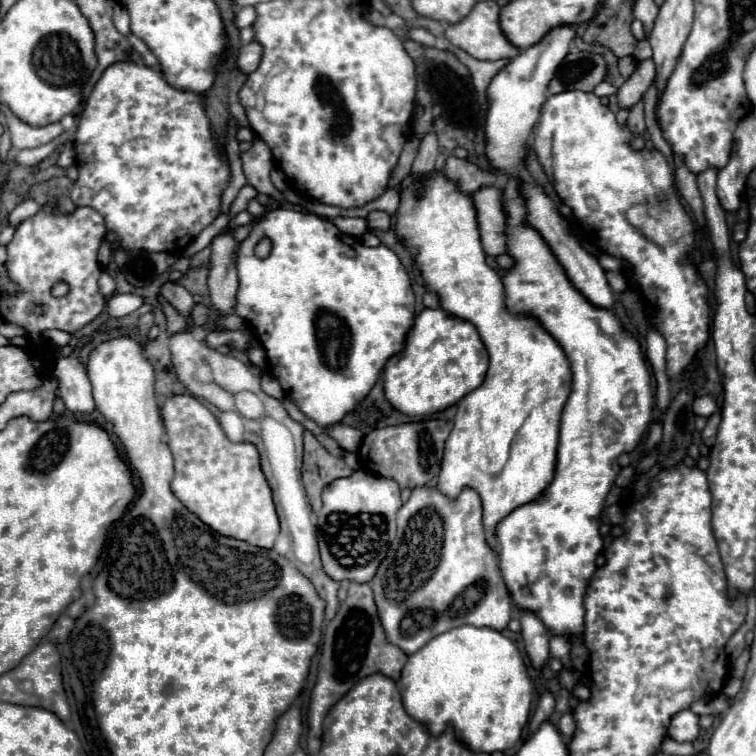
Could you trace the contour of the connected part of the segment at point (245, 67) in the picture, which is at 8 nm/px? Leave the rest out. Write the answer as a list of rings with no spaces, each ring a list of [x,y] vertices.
[[[250,42],[248,46],[242,46],[242,48],[240,48],[236,66],[238,66],[240,72],[250,74],[250,72],[254,72],[254,70],[258,68],[260,58],[262,58],[262,46],[256,44],[256,42]]]

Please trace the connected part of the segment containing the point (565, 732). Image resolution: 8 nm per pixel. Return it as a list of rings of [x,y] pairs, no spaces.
[[[567,712],[560,718],[560,724],[558,724],[558,730],[560,730],[560,734],[564,736],[564,738],[570,738],[572,734],[574,734],[574,718],[572,718],[572,713]]]

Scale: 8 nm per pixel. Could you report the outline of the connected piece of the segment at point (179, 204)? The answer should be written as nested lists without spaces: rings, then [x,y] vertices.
[[[118,62],[104,70],[82,112],[76,146],[82,152],[82,162],[70,198],[76,206],[98,210],[124,250],[170,252],[186,248],[220,214],[220,198],[230,182],[226,150],[214,142],[200,96],[168,86],[162,72],[150,66]]]

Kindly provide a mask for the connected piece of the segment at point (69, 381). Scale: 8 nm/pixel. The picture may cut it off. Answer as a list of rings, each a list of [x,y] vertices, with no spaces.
[[[76,350],[70,356],[62,356],[56,360],[52,376],[58,382],[58,394],[62,396],[68,410],[80,414],[90,414],[94,410],[94,398],[90,380],[86,376],[86,366],[78,358]]]

